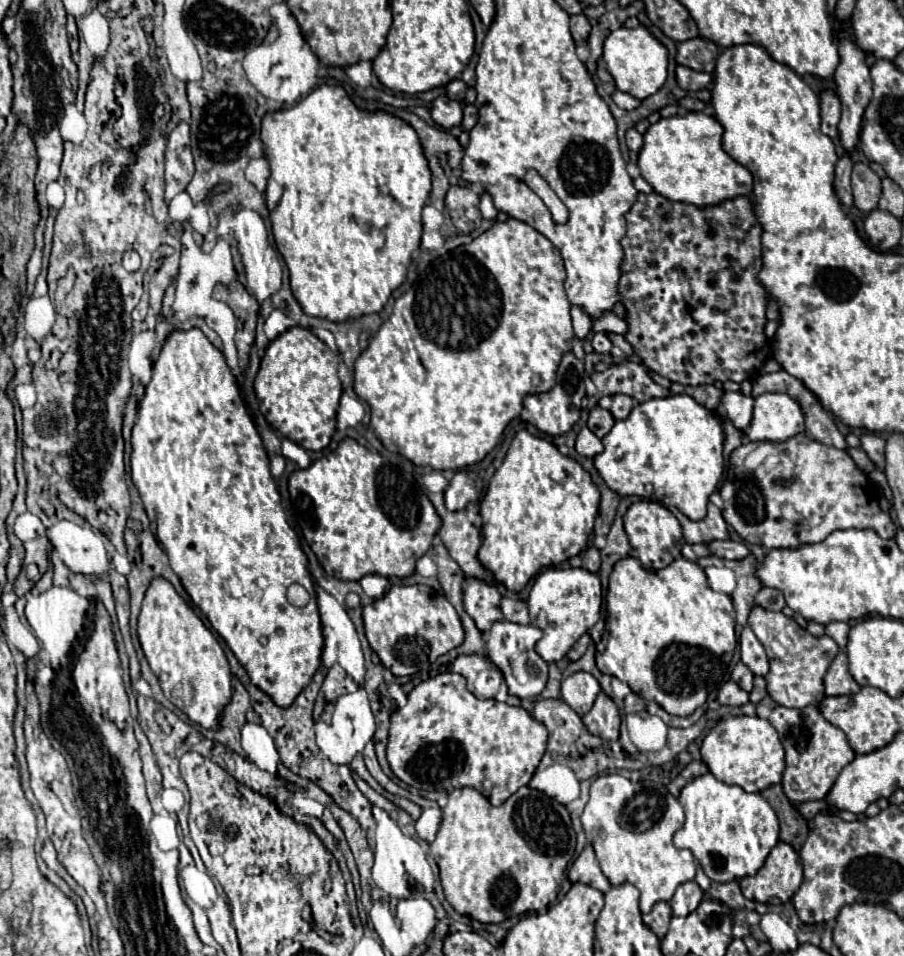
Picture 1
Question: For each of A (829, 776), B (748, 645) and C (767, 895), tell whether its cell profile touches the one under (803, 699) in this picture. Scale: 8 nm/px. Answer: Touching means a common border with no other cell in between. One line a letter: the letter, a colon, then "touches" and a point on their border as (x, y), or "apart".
A: touches (796, 707)
B: touches (759, 641)
C: apart

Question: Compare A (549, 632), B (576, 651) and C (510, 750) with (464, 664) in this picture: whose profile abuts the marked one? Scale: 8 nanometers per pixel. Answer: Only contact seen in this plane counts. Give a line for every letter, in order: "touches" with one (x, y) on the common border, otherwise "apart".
A: apart
B: apart
C: touches (463, 677)

